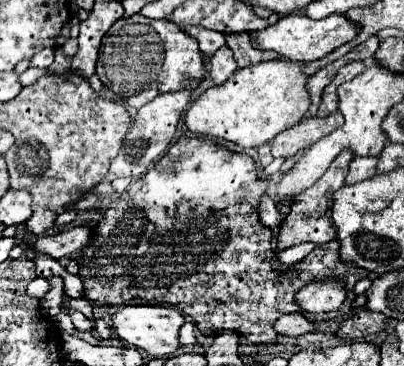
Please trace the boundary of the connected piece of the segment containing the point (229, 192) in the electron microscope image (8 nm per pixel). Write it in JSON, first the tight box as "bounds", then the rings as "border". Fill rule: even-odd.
{"bounds":[79,137,359,343],"border":[[[179,137],[175,143],[169,145],[167,153],[141,179],[137,179],[127,191],[123,191],[121,197],[115,199],[103,213],[89,245],[81,251],[79,259],[79,277],[83,281],[85,297],[119,305],[127,303],[133,297],[139,297],[145,301],[155,301],[159,305],[171,305],[181,313],[189,313],[189,317],[201,331],[235,331],[239,335],[245,335],[251,343],[273,343],[275,321],[281,315],[299,309],[295,303],[295,293],[309,283],[337,279],[345,285],[347,291],[347,299],[343,301],[343,305],[337,311],[311,317],[313,321],[351,317],[355,309],[353,287],[359,275],[353,273],[349,265],[339,261],[339,245],[327,243],[327,251],[323,247],[317,247],[317,257],[307,255],[303,261],[289,265],[291,271],[287,273],[273,269],[273,233],[259,221],[259,199],[269,185],[269,179],[259,177],[253,157],[229,151],[227,147],[207,139]],[[145,277],[149,277],[151,281],[147,283]]]}

